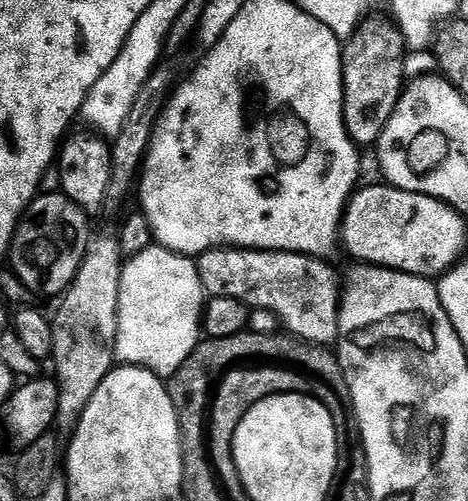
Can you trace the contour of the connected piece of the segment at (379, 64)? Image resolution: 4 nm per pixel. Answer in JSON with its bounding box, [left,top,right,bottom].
[342,18,406,126]

